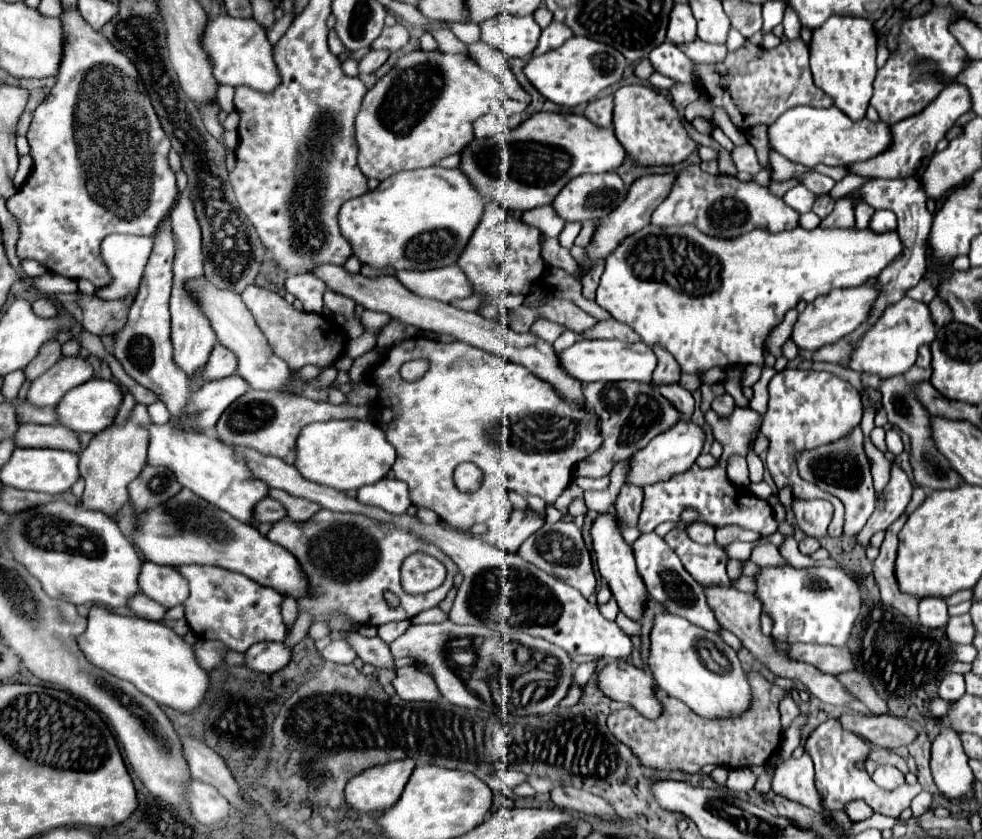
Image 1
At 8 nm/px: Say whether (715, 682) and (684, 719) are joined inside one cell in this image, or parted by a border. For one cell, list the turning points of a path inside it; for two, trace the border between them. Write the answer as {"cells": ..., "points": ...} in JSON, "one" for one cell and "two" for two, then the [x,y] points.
{"cells":"two","points":[[660,692],[682,700],[683,703],[687,704],[687,707],[691,708],[691,711],[703,715],[705,719],[729,720],[738,717]]}

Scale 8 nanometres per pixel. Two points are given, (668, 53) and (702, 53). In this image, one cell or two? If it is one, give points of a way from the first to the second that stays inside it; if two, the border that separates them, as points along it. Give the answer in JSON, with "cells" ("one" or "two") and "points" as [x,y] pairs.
{"cells":"two","points":[[678,45],[678,48],[680,48],[680,50],[682,50],[682,52],[684,52],[684,54],[688,56],[688,58],[691,58],[697,64]]}

